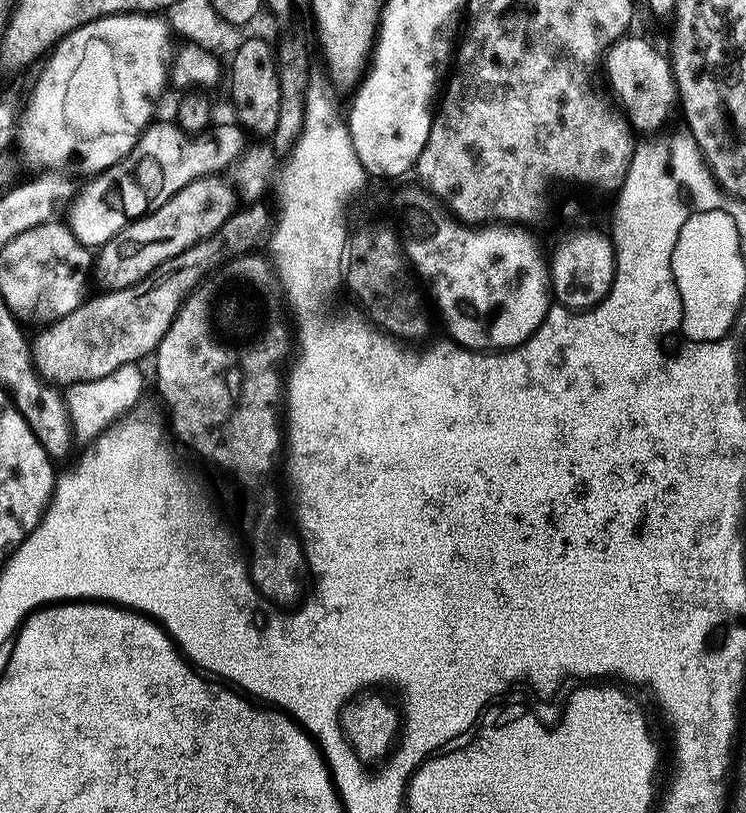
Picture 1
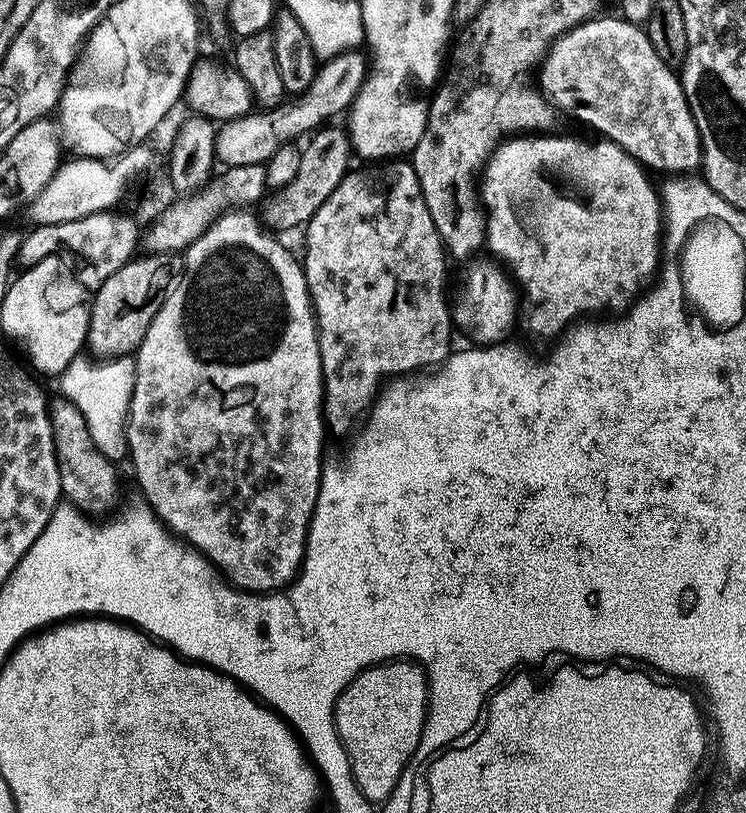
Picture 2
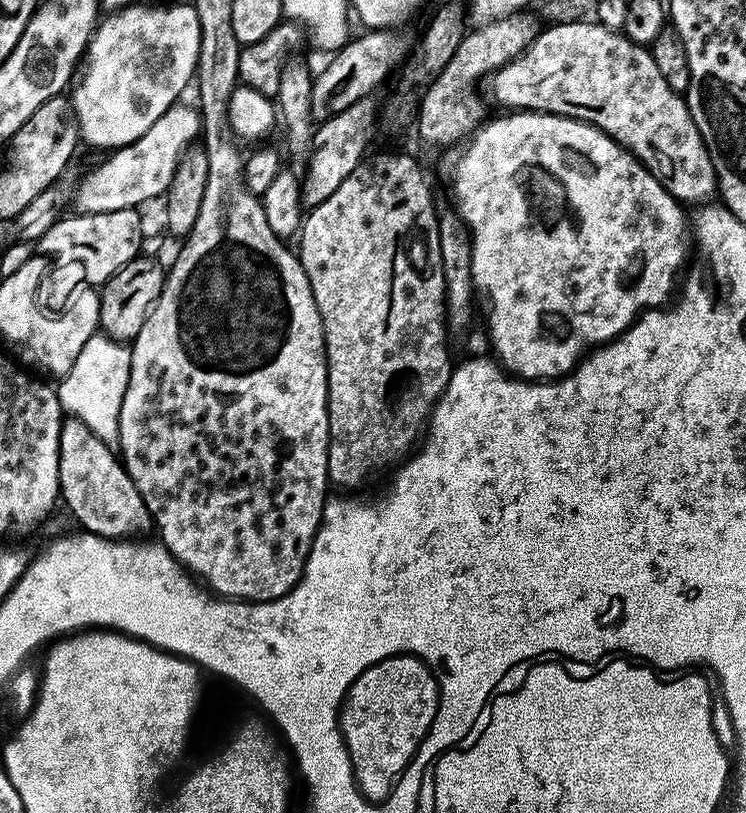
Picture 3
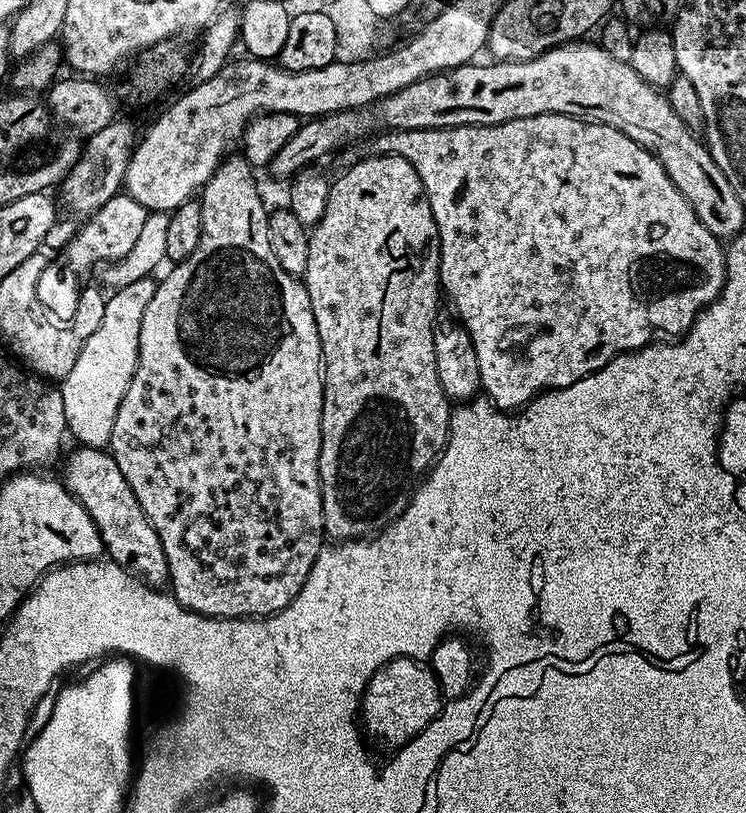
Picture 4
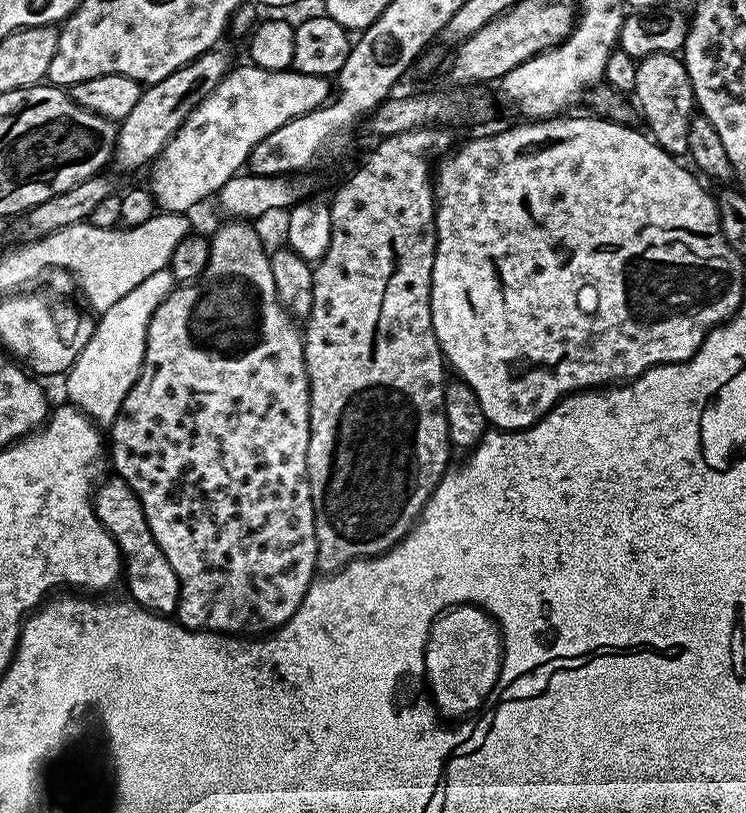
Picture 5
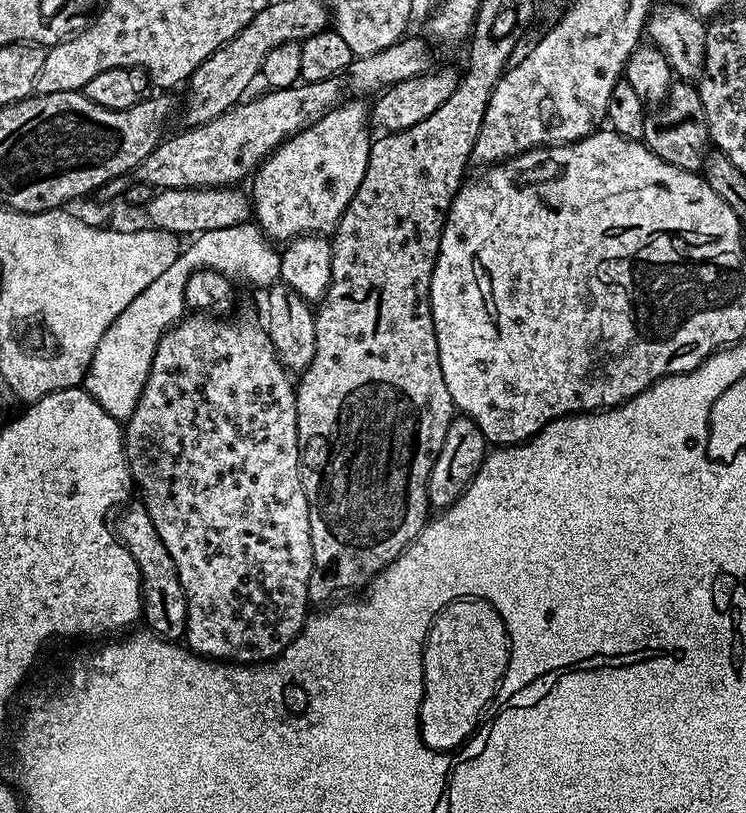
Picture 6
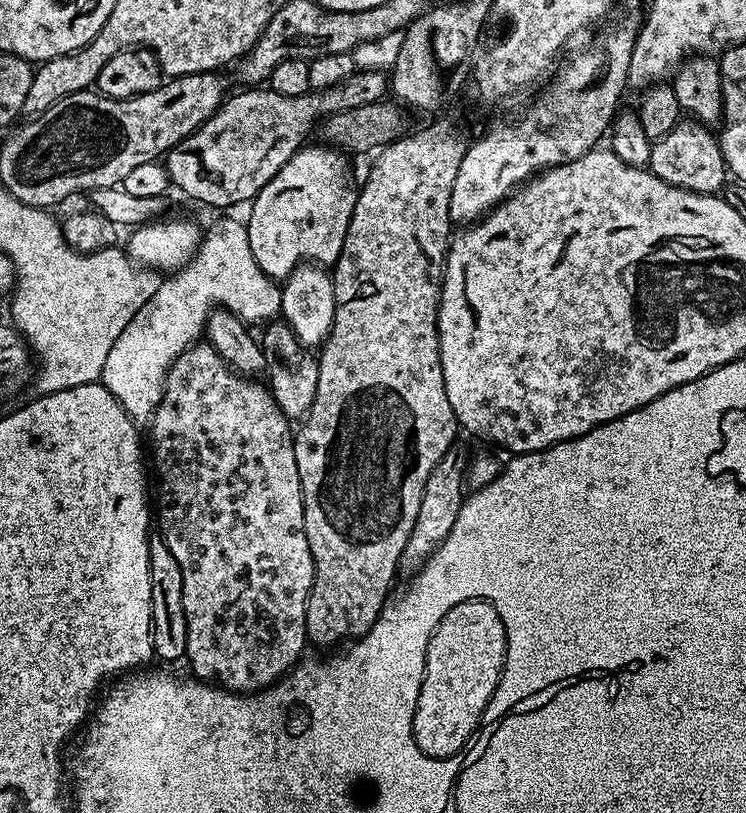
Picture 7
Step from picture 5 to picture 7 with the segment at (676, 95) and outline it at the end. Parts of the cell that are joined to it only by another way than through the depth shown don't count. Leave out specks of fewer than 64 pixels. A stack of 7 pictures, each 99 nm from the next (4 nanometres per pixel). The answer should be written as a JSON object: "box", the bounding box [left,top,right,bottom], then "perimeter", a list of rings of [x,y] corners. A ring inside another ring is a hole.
{"box":[647,119,730,196],"perimeter":[[[681,119],[664,137],[651,141],[647,167],[655,176],[662,178],[662,182],[670,182],[670,186],[707,196],[719,193],[725,187],[730,173],[724,163],[719,139],[708,132],[711,131],[698,120]]]}

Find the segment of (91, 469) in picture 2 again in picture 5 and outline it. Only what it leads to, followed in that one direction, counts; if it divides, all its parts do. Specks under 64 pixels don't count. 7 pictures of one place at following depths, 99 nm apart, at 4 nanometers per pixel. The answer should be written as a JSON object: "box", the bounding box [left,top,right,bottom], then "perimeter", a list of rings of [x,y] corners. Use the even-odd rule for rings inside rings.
{"box":[93,477,180,615],"perimeter":[[[120,477],[105,479],[93,495],[93,508],[100,524],[119,546],[124,571],[124,582],[128,584],[129,597],[140,607],[160,615],[173,615],[180,603],[180,583],[166,554],[154,541],[153,532],[145,520],[140,499]]]}

